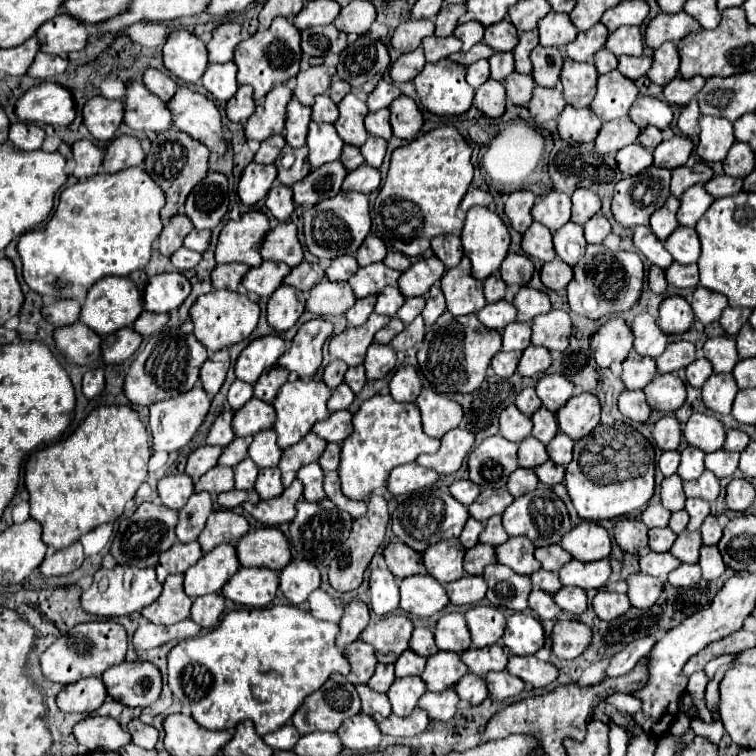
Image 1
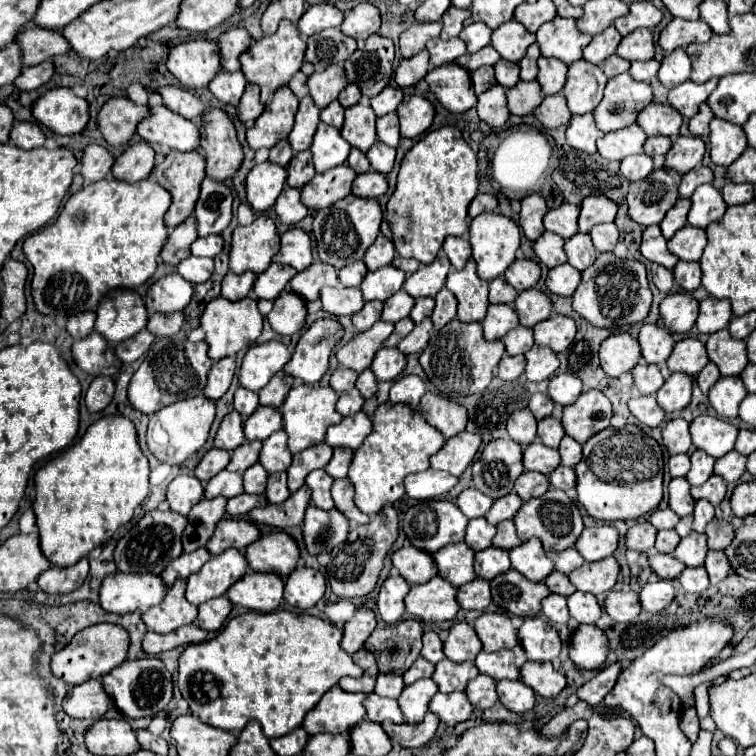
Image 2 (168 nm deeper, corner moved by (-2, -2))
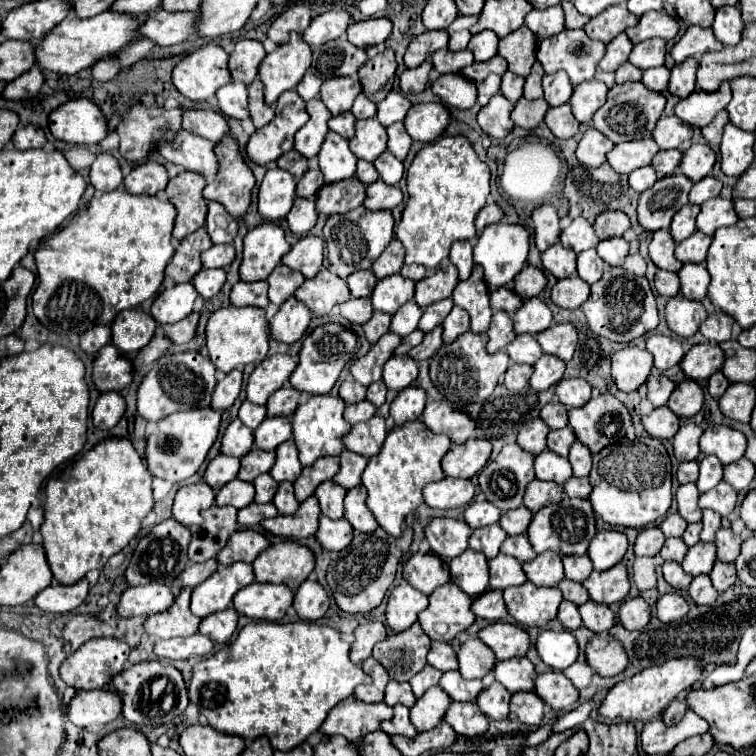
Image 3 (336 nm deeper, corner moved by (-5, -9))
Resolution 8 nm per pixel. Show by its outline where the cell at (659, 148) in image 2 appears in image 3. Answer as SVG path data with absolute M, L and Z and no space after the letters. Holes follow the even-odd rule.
M659 150L651 166L655 168L655 172L659 176L669 176L677 170L679 162L681 162L681 152L679 150Z

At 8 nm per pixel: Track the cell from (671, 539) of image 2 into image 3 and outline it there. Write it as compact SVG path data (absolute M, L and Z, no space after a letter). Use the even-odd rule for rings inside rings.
M667 538L663 550L661 550L661 556L663 560L673 560L673 562L683 562L685 554L687 554L687 544L681 540L681 538Z

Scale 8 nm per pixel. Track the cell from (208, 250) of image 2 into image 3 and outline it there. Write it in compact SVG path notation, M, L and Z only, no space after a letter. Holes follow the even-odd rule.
M215 244L201 256L201 262L205 268L229 268L233 260L235 260L233 244L225 244L225 246Z

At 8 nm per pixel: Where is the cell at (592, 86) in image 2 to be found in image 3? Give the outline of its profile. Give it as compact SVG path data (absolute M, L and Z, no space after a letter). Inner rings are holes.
M587 80L575 86L573 96L569 100L573 116L579 122L591 122L595 110L599 110L605 104L605 98L607 98L607 86L599 80Z

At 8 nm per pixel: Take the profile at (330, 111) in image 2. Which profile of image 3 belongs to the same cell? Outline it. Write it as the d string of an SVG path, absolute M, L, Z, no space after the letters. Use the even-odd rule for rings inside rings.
M345 112L343 116L333 116L329 120L329 128L337 134L341 134L343 138L351 140L355 136L355 116L353 112Z

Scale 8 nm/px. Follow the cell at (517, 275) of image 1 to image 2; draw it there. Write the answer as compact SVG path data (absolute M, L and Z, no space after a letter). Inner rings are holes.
M516 259L506 269L504 277L516 291L532 289L538 283L538 279L540 279L540 267L538 267L538 263L530 261L530 259Z

